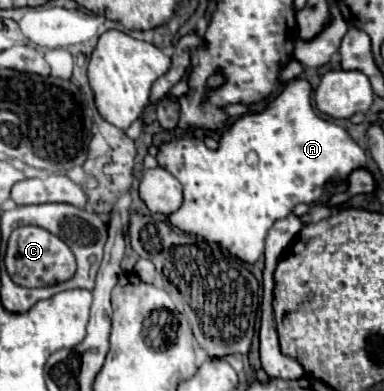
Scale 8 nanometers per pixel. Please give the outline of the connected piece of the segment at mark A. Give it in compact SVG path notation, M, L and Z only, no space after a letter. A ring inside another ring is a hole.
M296 78L288 82L284 86L284 94L272 100L262 112L244 114L240 120L230 124L222 132L216 150L210 150L198 138L176 138L162 142L156 154L158 166L174 174L176 178L180 176L180 184L184 186L184 202L176 212L168 216L170 224L180 228L182 232L202 236L208 242L216 242L242 262L254 264L264 254L266 234L276 220L286 218L300 202L316 202L324 194L324 188L330 180L342 180L354 168L364 166L364 152L356 146L354 140L348 138L348 132L344 128L319 116L312 107L311 95L312 86L308 84L308 80Z

